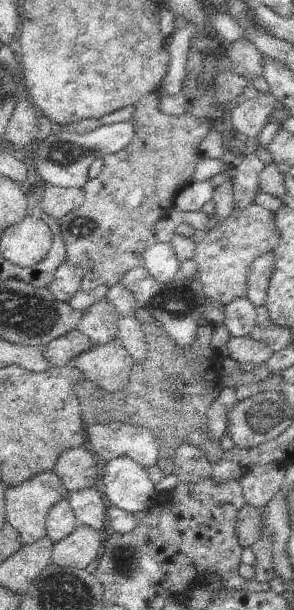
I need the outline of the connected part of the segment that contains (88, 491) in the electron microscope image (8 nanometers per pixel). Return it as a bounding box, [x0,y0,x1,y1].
[67,487,106,530]

